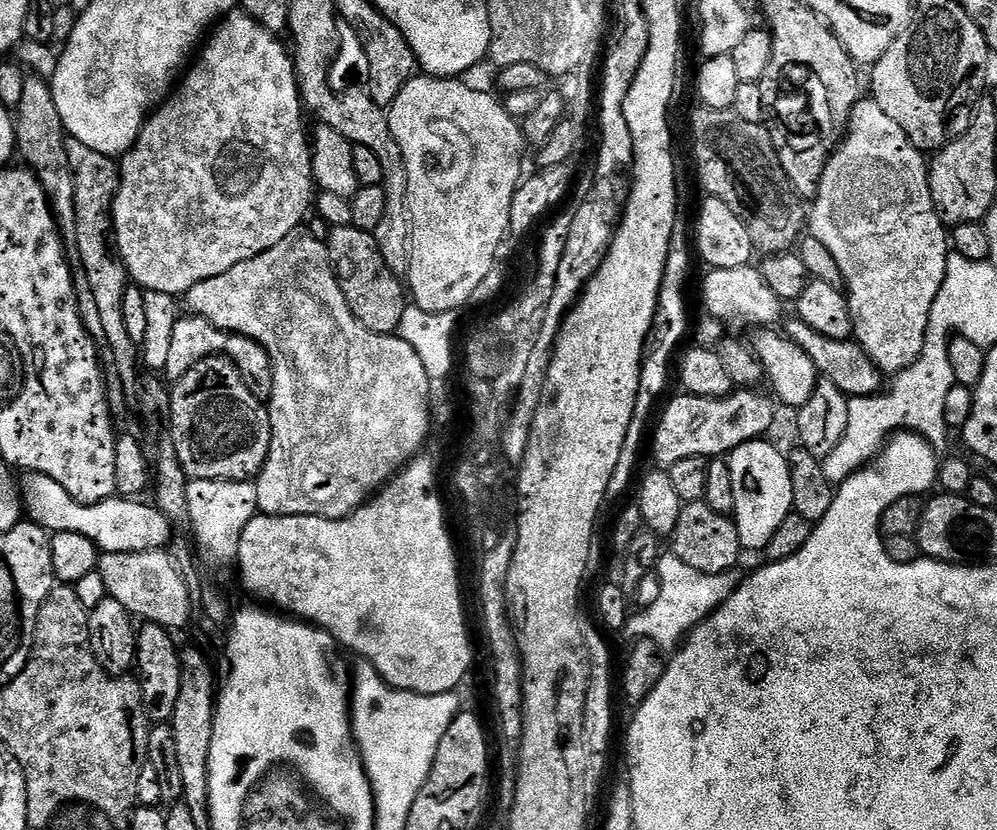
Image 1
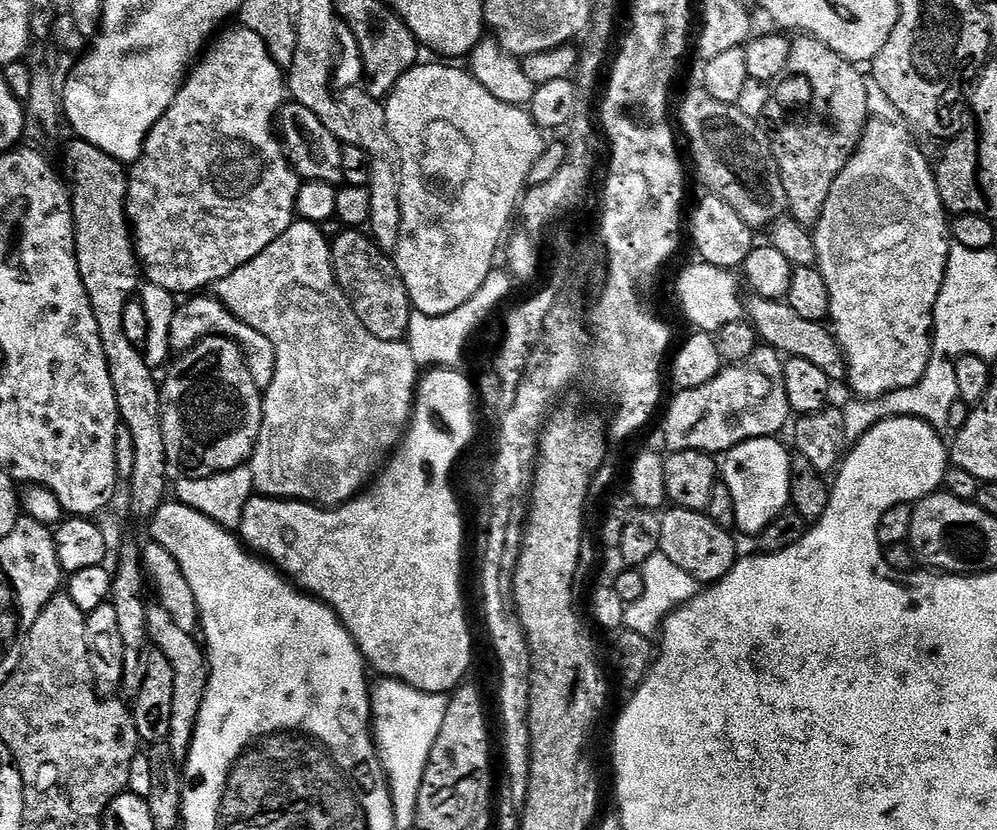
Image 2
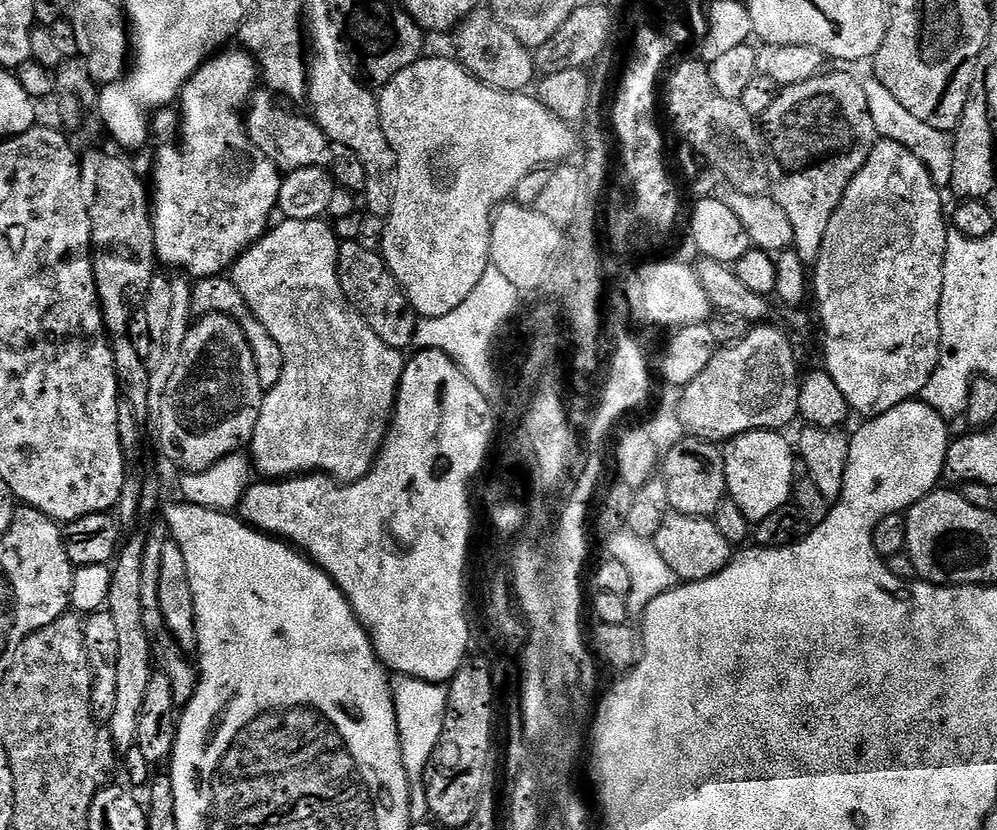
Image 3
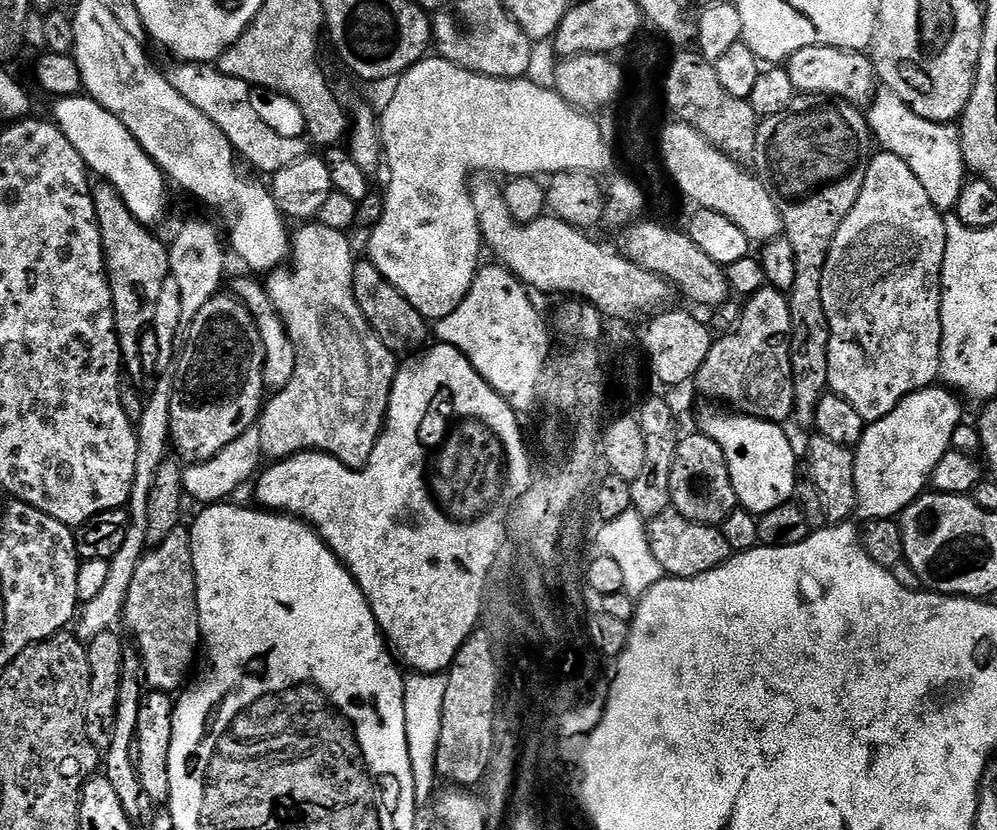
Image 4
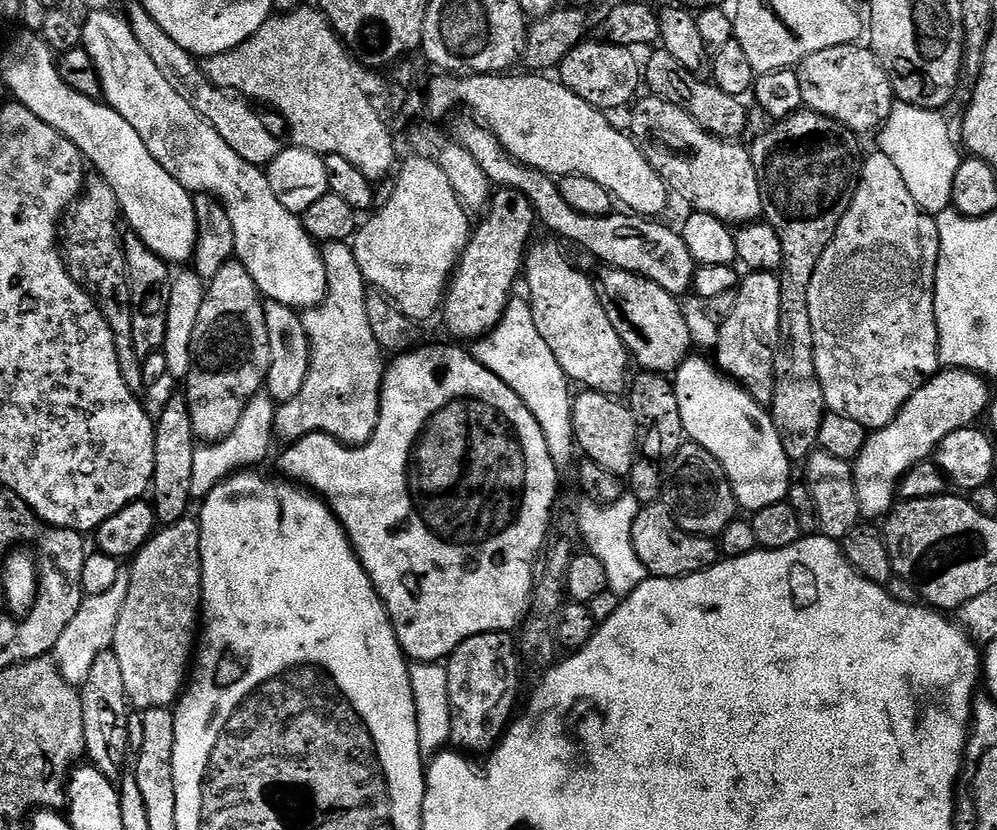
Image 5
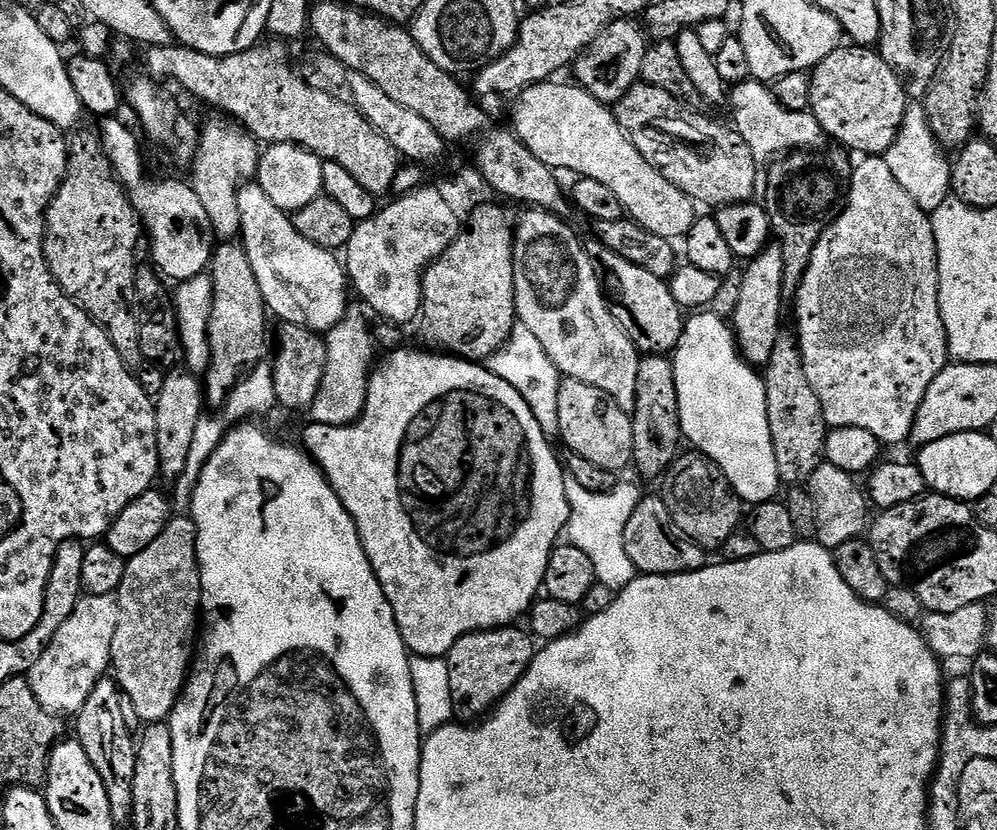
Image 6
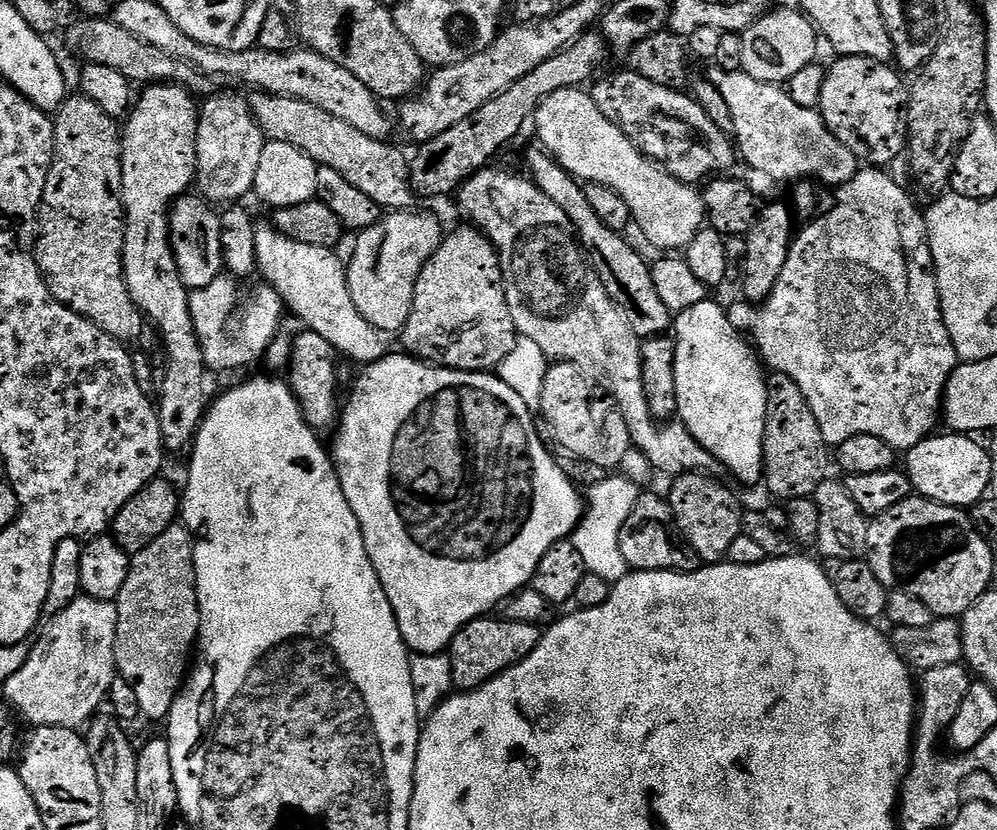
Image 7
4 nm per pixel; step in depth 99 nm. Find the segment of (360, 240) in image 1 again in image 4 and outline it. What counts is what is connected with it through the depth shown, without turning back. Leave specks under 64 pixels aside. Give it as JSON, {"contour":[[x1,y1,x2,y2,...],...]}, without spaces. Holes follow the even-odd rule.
{"contour":[[366,258,361,260,362,262,357,261,354,264,352,285,354,286,355,301,358,302,359,309,362,310,362,314,366,318,368,325,378,334,378,338,383,345,387,349,390,349,391,352,396,353,396,355,404,356,419,351,427,343,425,341,427,336,430,336,429,323,415,310,414,306,410,305,410,302,402,298,402,294,398,290,395,290,390,282,386,282,382,278,382,274,378,273,378,268,370,260]]}

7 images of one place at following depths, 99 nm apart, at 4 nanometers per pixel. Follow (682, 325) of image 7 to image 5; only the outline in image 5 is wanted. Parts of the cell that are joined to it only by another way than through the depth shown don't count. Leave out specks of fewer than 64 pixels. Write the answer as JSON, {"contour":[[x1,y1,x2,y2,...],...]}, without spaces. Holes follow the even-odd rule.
{"contour":[[689,355,681,362,674,373,674,383,678,394,678,410,682,414,682,426,685,437,693,444,701,444,726,470,726,478,734,490,734,498,745,513,751,514,766,506,774,506,787,501,788,490,794,483,792,477,793,461,788,459,782,446,782,438,778,438,778,430,774,426,769,409,759,404,745,388,741,388,731,376,725,376,711,359,704,356]]}

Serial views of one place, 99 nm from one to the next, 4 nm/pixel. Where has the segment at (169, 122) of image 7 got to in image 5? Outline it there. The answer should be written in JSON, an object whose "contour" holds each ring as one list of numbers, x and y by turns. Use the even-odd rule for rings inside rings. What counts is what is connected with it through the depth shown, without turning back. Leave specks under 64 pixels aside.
{"contour":[[176,394,173,400,166,401,160,417,157,415,154,423,154,478,150,489,150,503,157,521,167,526,185,519,189,515,188,507,193,507,190,485,198,441,190,422,188,402,183,395]]}

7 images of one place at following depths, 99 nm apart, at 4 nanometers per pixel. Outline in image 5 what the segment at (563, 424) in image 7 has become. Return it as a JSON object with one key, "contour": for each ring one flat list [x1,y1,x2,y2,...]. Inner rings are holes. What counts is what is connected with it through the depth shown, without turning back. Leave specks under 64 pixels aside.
{"contour":[[580,390,572,401,572,436,580,443,583,455,614,474,627,477,638,455,636,450,636,420,632,409,619,399,602,392]]}

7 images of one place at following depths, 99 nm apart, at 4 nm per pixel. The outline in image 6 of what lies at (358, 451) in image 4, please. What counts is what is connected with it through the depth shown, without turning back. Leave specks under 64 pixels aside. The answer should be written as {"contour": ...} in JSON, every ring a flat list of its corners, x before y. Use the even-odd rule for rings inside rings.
{"contour":[[352,310,327,331,324,345,326,346,326,374,310,409,311,423,330,426,352,424,363,414,366,406,368,379,374,371,372,355,378,352,373,333,370,331,370,325,368,326,364,321,363,314]]}

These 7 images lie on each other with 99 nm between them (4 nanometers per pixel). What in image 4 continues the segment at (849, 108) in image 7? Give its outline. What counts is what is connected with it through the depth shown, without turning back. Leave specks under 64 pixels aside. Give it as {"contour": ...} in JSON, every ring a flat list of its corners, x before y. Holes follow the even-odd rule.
{"contour":[[821,44,818,46,806,46,802,50,795,52,787,60,786,67,790,74,790,82,794,82,797,93,805,96,819,96,821,98,842,100,846,104,868,106,878,91,876,68,864,52,851,52,845,48,831,48,830,46,822,46]]}

